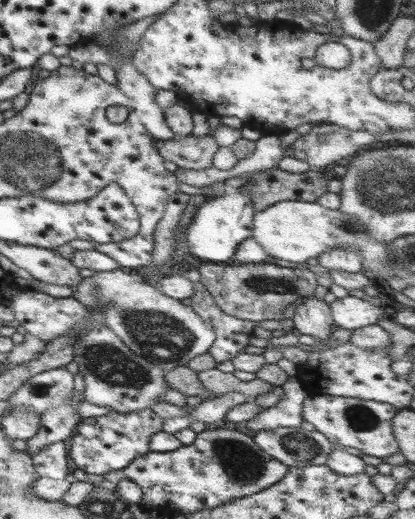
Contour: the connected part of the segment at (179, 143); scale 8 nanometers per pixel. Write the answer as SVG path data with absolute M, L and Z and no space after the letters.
M220 116L208 117L209 133L202 137L188 135L172 140L164 140L156 147L163 160L172 161L177 169L208 169L214 153L219 148L213 138L213 131L220 125Z

